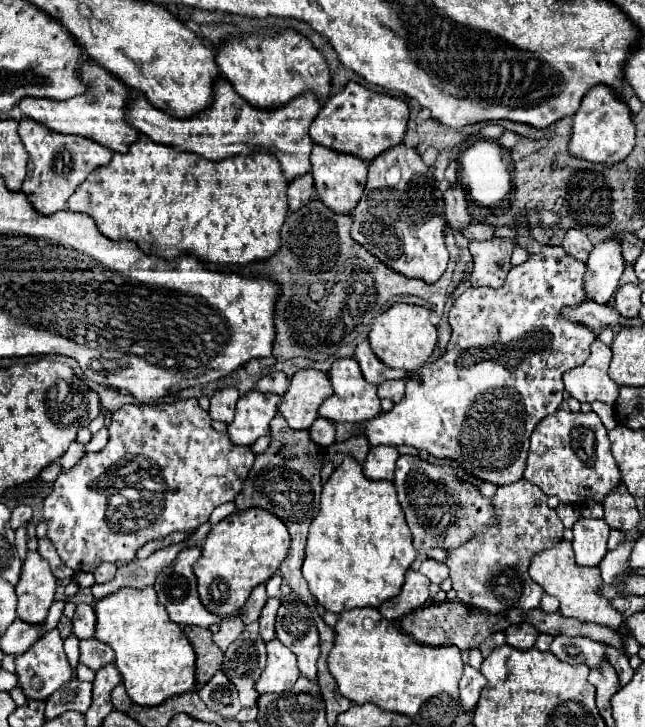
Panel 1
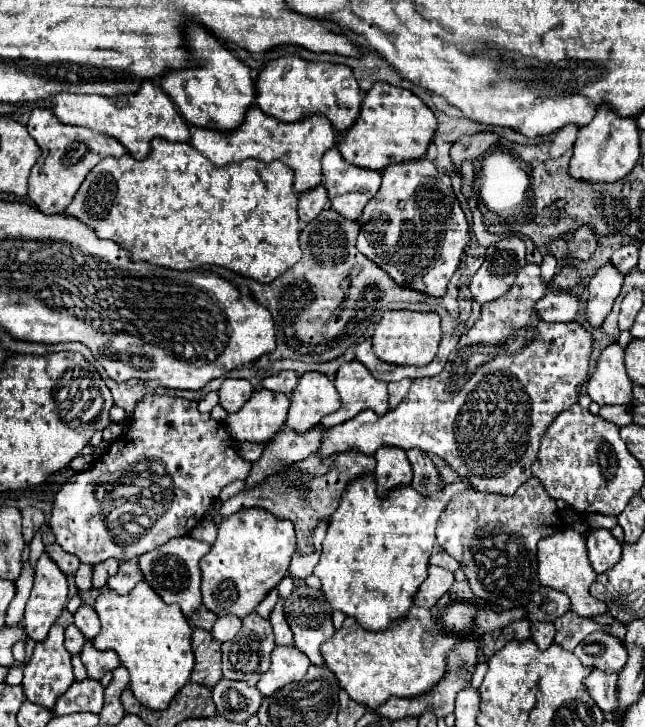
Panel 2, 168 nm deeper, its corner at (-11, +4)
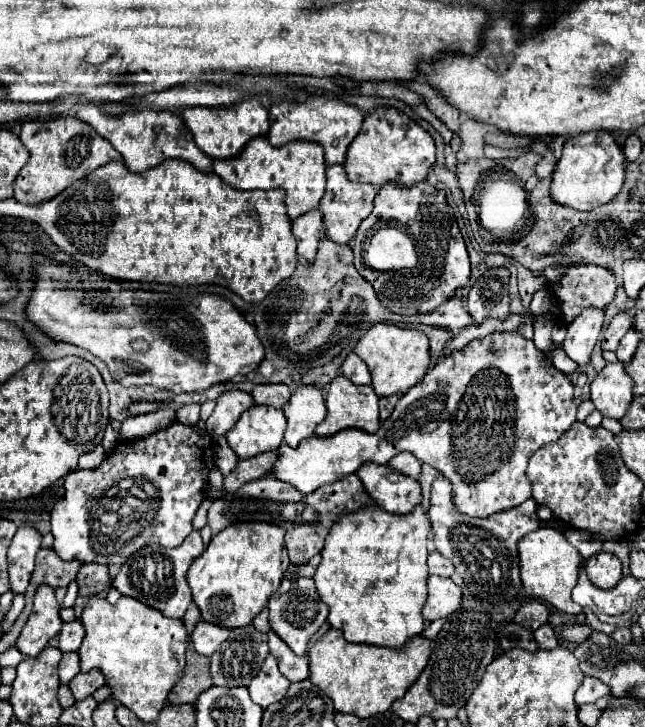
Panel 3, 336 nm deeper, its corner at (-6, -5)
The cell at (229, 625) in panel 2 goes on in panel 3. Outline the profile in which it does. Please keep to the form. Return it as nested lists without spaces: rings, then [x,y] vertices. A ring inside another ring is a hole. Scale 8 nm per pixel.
[[[199,621],[191,635],[191,641],[193,641],[197,653],[213,655],[219,649],[219,645],[229,637],[229,633],[231,633],[231,629],[223,629],[219,625]]]

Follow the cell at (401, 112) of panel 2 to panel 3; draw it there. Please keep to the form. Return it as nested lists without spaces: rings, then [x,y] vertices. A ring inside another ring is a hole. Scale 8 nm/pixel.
[[[377,107],[373,109],[349,145],[345,171],[347,177],[355,183],[371,183],[381,187],[387,181],[397,181],[401,185],[415,185],[427,177],[427,169],[435,163],[435,141],[433,137],[411,117],[395,107]]]

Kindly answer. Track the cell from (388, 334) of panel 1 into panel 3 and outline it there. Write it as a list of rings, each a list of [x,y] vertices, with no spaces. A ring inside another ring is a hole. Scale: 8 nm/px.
[[[375,323],[365,337],[355,345],[355,353],[367,363],[373,389],[379,397],[387,397],[393,393],[405,393],[413,387],[431,367],[431,353],[429,353],[429,337],[417,329],[401,329],[391,323]]]

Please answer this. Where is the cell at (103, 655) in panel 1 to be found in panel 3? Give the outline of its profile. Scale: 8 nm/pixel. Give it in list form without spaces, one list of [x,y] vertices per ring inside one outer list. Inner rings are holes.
[[[91,669],[91,673],[79,673],[69,683],[69,687],[73,691],[73,697],[77,701],[83,701],[85,697],[93,695],[95,689],[99,689],[101,685],[105,685],[105,681],[103,681],[103,673],[99,673],[97,669]]]

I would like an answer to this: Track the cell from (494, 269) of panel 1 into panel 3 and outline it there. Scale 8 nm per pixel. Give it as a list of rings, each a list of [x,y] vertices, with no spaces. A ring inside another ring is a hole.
[[[487,269],[471,287],[467,297],[467,311],[473,315],[473,323],[481,323],[485,317],[505,319],[509,311],[509,269]]]

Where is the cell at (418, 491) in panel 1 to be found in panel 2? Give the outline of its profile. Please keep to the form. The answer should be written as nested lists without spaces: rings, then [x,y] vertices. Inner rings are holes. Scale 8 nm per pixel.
[[[412,448],[406,452],[408,460],[414,468],[414,480],[412,480],[412,488],[416,488],[420,494],[432,494],[444,488],[442,478],[438,474],[438,470],[434,468],[430,456],[426,452],[420,452],[418,448]]]

